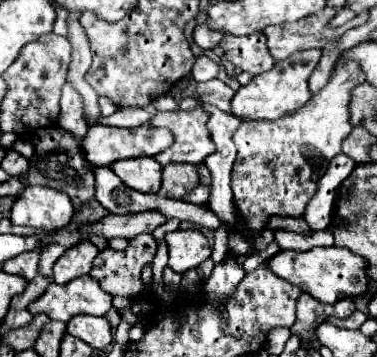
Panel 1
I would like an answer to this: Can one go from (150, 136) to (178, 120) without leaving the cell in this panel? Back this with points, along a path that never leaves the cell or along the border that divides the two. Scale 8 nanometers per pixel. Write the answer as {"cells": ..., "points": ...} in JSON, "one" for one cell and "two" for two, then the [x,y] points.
{"cells":"two","points":[[151,124],[153,127],[168,129],[174,135],[173,144],[168,149],[165,149],[165,151],[160,152],[158,155],[155,155],[154,158]]}

